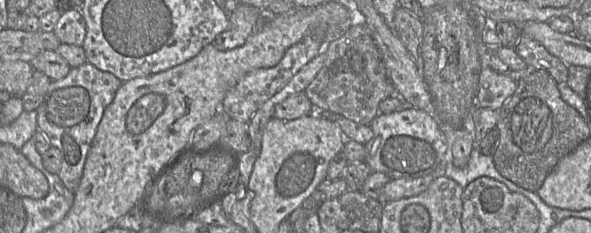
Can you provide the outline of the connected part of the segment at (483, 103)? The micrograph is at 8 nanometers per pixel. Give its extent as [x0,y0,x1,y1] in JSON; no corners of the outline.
[476,67,517,110]

